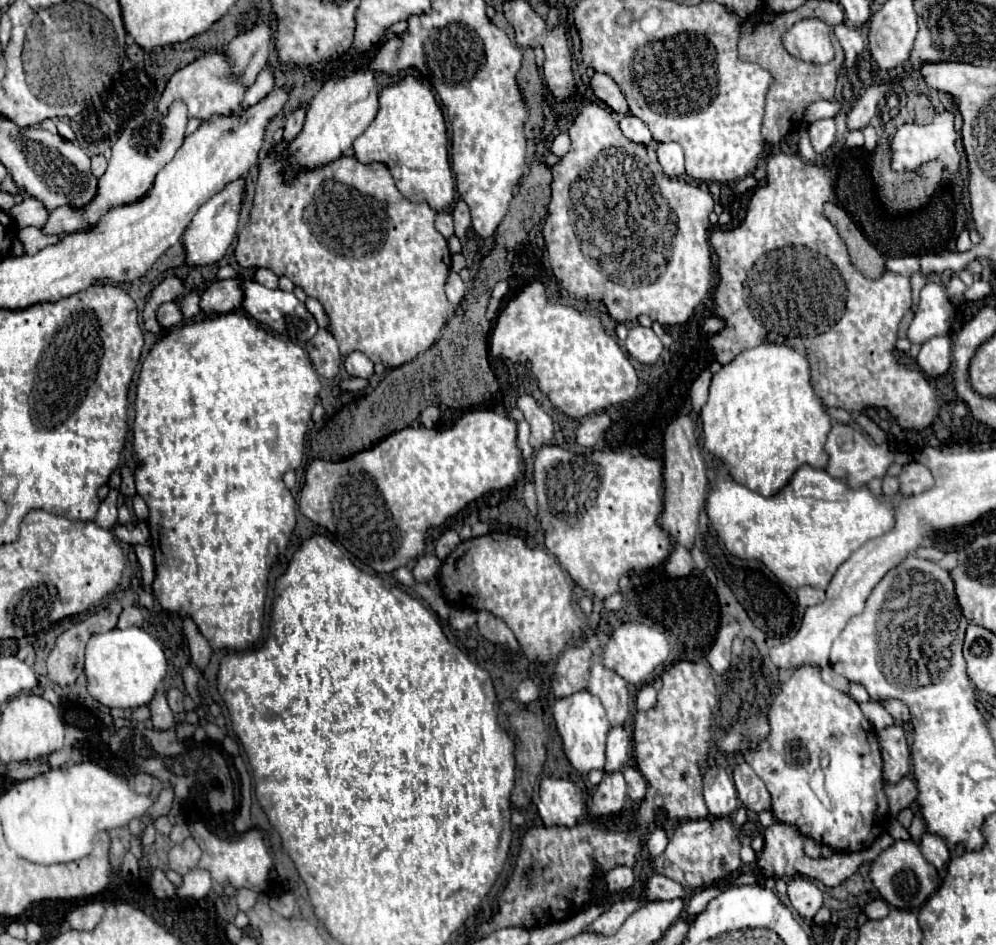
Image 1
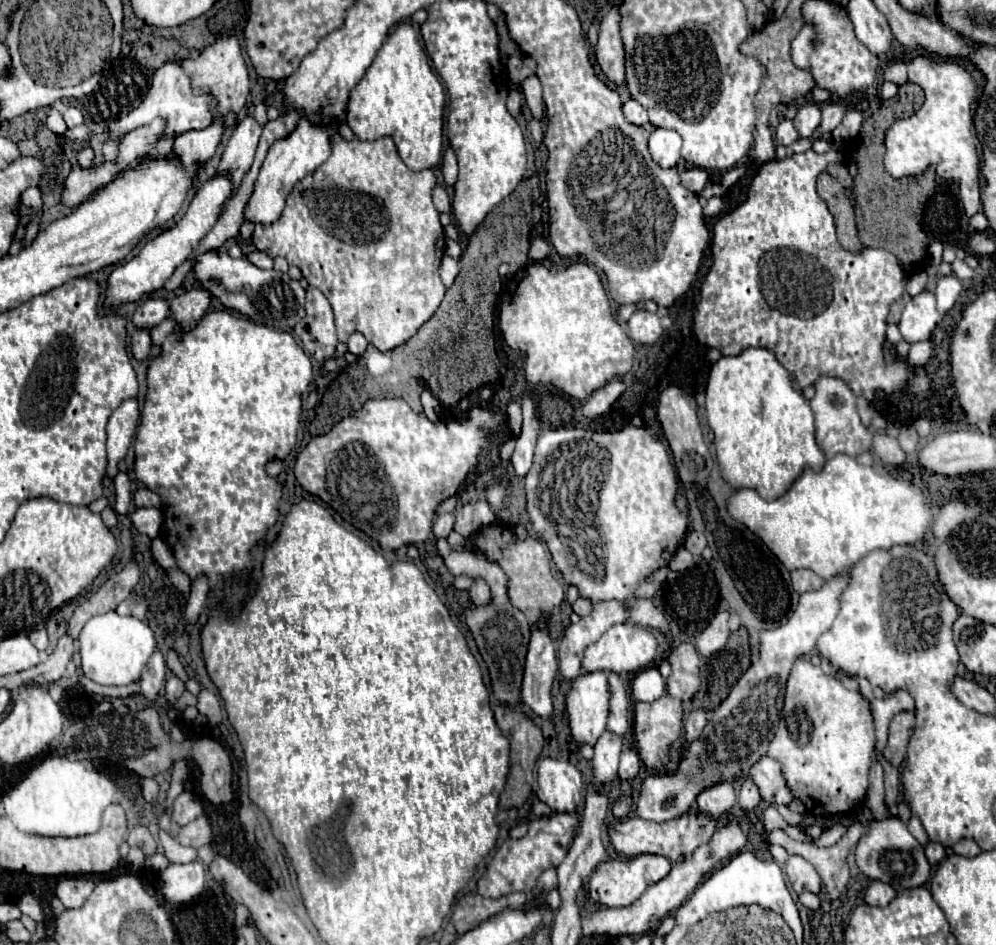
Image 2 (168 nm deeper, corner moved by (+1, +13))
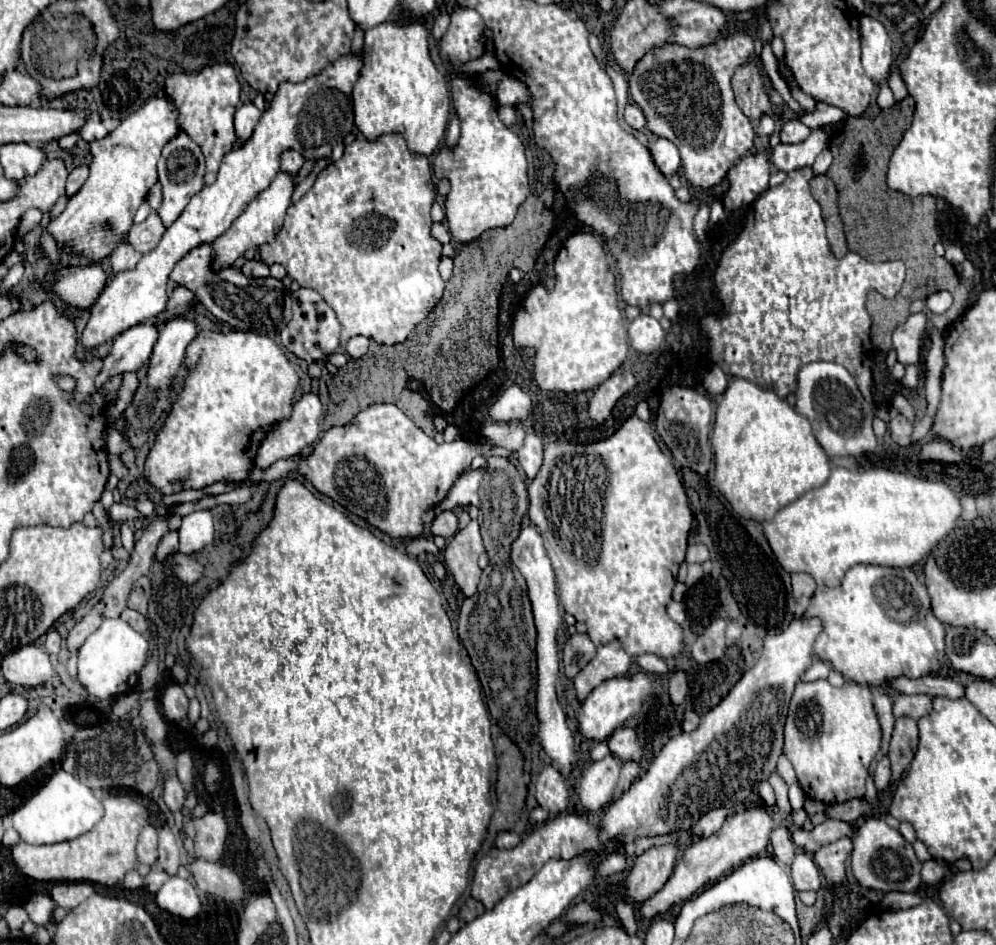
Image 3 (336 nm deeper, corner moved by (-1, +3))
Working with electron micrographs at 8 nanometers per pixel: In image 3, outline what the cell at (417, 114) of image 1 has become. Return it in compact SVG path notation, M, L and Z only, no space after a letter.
M384 22L366 30L362 54L364 68L352 94L356 128L368 142L376 142L382 134L398 132L406 138L410 152L432 156L446 134L450 98L446 78L436 70L430 58L426 28L420 22Z

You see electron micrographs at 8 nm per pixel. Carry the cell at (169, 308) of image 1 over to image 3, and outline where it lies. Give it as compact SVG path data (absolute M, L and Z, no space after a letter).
M154 322L136 324L114 338L110 354L104 358L102 372L98 374L96 384L104 384L110 376L120 372L138 370L152 354L152 348L158 340L158 326Z

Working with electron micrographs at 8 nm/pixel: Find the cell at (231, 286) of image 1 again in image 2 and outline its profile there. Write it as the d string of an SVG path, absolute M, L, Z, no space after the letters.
M192 288L170 302L170 314L176 318L176 326L182 330L192 330L196 322L206 314L210 306L210 292L204 288Z

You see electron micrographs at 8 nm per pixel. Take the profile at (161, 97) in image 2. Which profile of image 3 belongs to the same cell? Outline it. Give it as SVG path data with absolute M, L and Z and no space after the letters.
M158 94L122 120L106 138L90 142L90 178L74 196L70 196L66 210L50 220L46 228L56 242L62 242L72 252L80 252L88 258L108 256L122 242L138 206L146 200L150 186L158 180L156 164L162 148L182 134L178 114L178 106L172 98Z

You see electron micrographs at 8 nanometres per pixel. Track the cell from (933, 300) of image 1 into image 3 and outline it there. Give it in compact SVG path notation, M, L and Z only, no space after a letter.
M918 312L918 314L910 314L904 326L898 326L894 330L892 334L894 348L898 352L898 362L902 362L904 366L920 360L926 322L928 322L928 316L924 312Z

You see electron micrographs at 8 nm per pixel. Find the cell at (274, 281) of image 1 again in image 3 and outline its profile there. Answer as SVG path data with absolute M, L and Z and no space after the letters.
M248 260L244 266L242 266L242 272L250 278L268 278L270 276L270 268L260 262L260 260Z

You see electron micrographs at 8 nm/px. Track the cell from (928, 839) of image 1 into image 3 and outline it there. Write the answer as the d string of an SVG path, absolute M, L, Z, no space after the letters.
M928 860L922 864L922 882L924 884L940 884L948 876L946 866L938 860Z

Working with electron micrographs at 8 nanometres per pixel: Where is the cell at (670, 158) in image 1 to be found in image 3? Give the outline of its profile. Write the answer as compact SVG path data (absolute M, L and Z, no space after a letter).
M656 138L656 142L650 146L650 152L652 152L652 158L656 162L656 166L662 170L664 176L672 176L678 172L680 168L680 154L678 154L678 148L666 140L666 138Z

